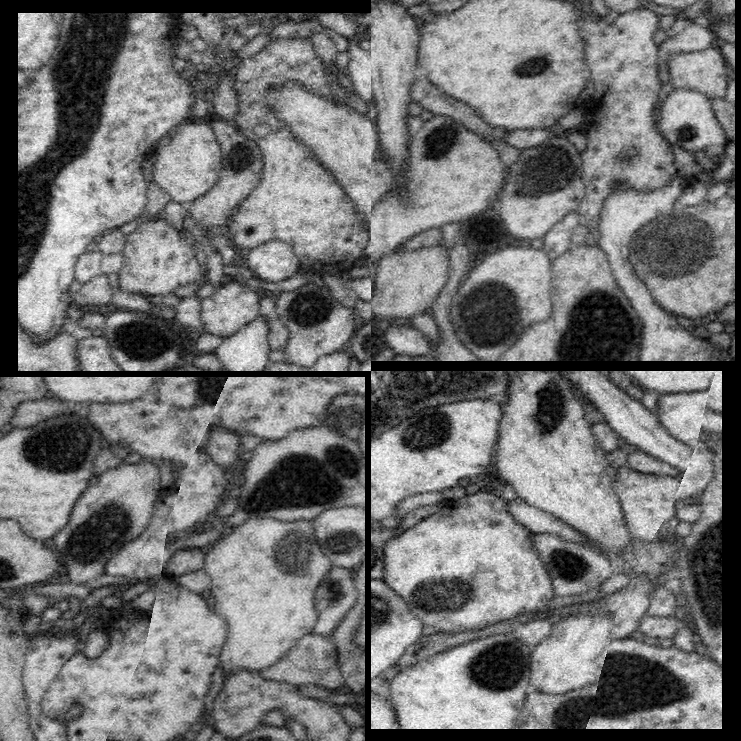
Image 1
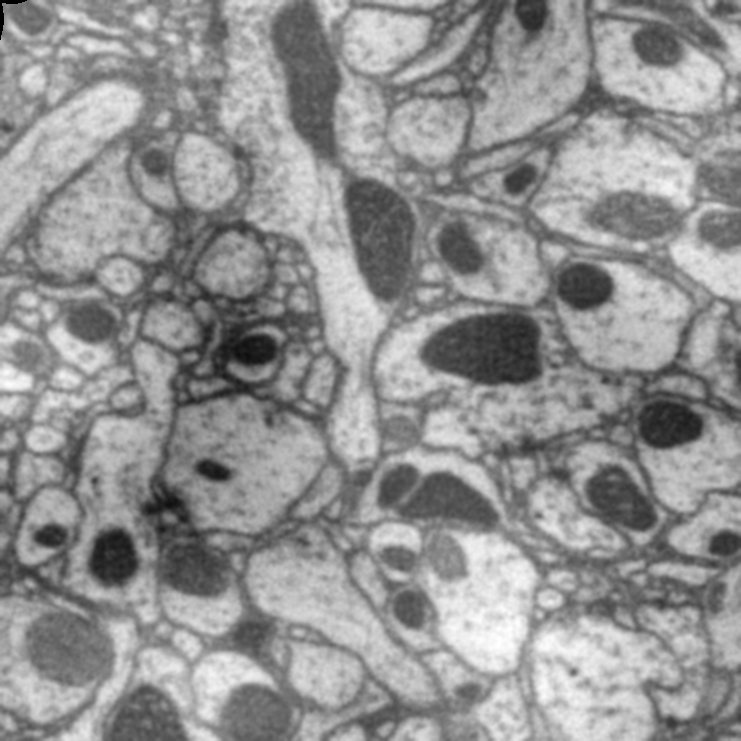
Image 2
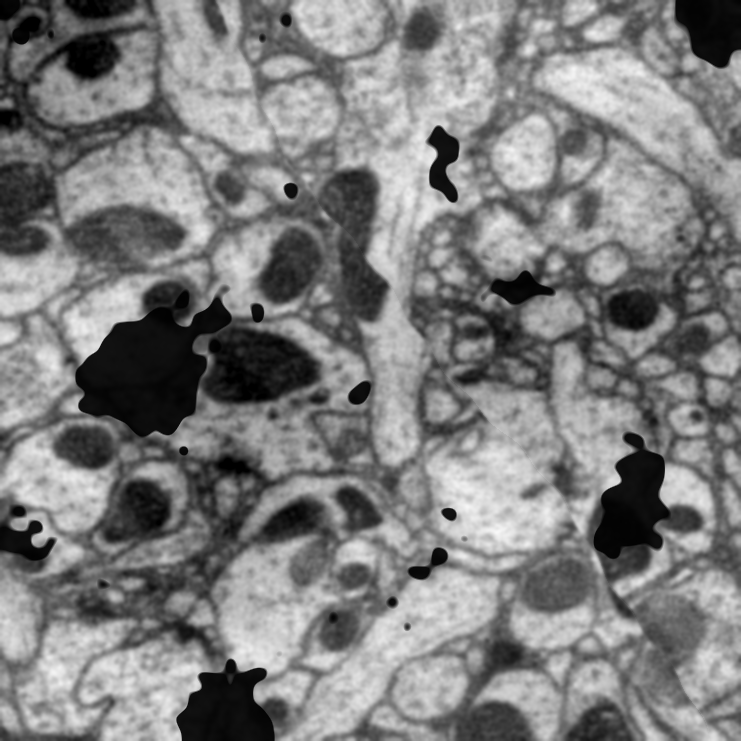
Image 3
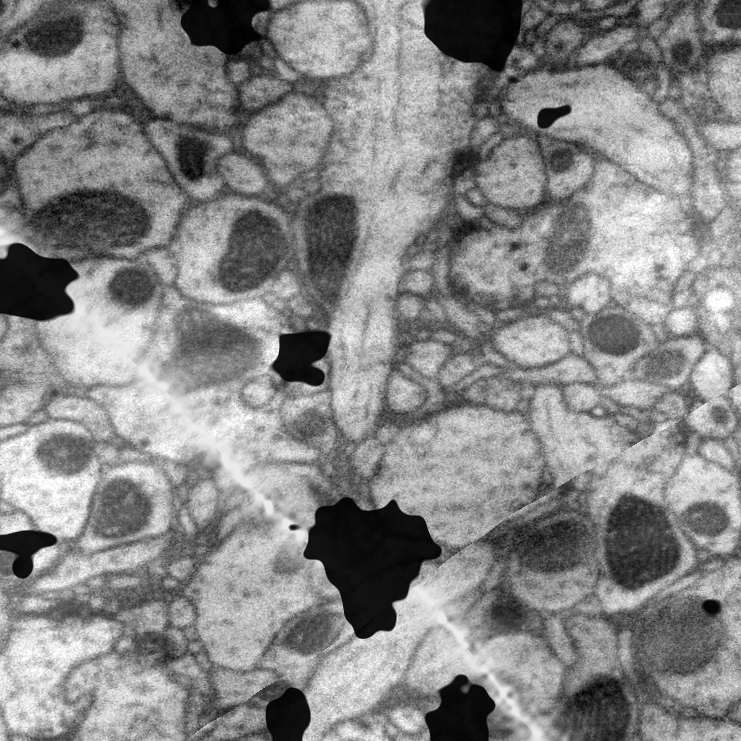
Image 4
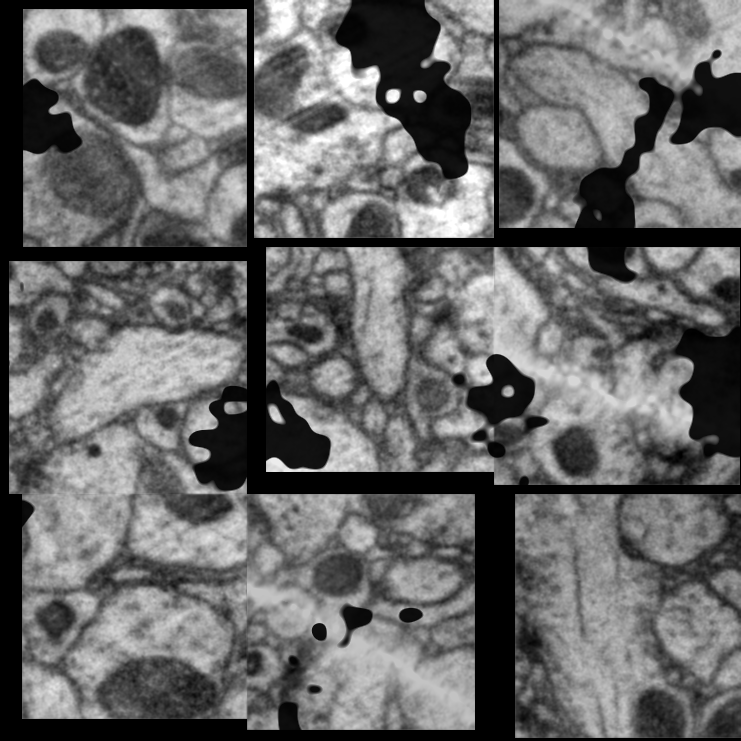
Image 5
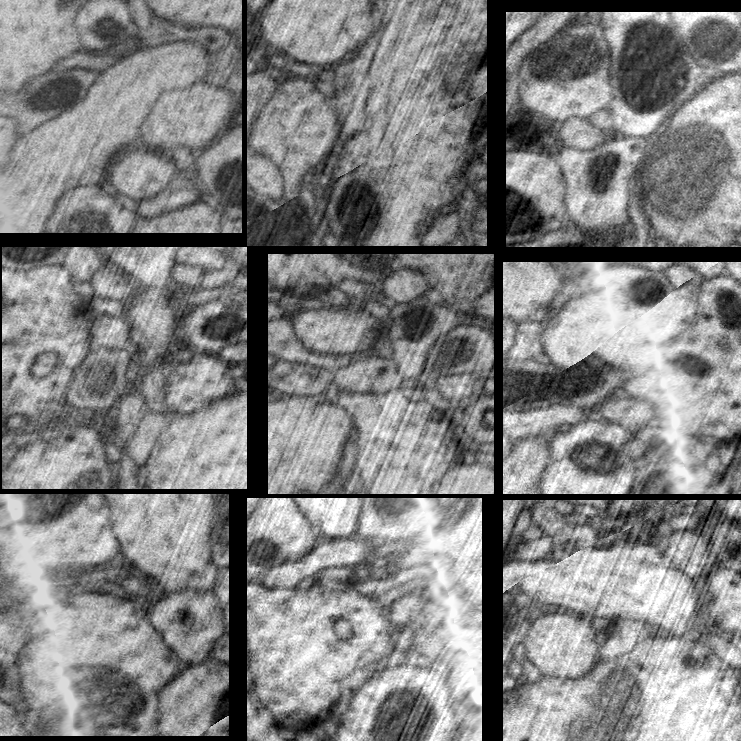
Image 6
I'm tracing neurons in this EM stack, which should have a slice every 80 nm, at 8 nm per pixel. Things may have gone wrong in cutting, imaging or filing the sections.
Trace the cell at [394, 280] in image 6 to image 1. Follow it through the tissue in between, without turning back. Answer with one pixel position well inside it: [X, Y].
[274, 260]

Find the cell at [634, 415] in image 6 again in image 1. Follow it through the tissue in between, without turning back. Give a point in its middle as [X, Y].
[30, 413]

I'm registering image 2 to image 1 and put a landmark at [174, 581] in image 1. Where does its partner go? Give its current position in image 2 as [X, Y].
[567, 596]

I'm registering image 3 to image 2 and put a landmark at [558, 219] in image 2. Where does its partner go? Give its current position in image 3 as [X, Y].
[193, 237]

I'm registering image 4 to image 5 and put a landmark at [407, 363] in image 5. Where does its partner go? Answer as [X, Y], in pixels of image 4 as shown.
[334, 386]

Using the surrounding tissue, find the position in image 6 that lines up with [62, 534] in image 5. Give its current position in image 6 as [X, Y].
[178, 542]

